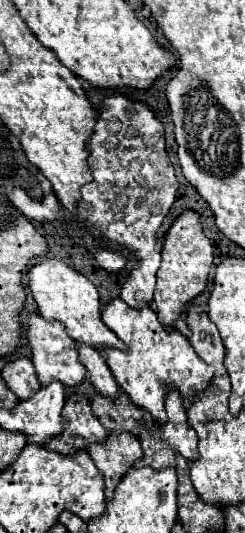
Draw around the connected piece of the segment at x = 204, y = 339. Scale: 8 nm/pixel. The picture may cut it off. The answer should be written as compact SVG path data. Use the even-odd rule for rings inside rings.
M191 306L187 312L187 326L193 332L191 346L195 348L199 358L212 365L215 365L215 362L223 362L225 346L221 342L217 326L209 320L205 308Z

